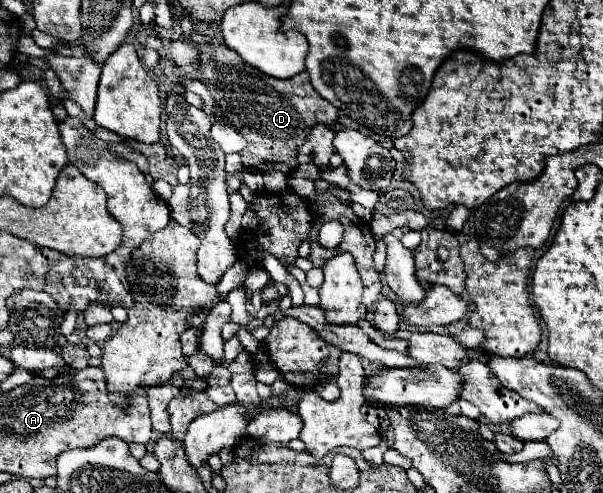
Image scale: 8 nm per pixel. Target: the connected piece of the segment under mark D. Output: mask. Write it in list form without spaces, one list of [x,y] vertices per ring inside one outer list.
[[[176,17],[172,29],[158,29],[158,33],[164,39],[164,49],[160,51],[162,75],[174,83],[180,83],[182,77],[200,79],[210,89],[226,117],[242,127],[242,133],[248,141],[240,153],[244,167],[289,174],[299,165],[296,158],[298,147],[302,145],[300,133],[310,131],[318,123],[324,123],[330,129],[338,129],[340,111],[318,95],[306,71],[284,81],[268,77],[256,71],[252,65],[242,63],[242,59],[234,51],[228,51],[228,47],[224,47],[224,43],[218,39],[206,39],[202,35],[184,37]]]

